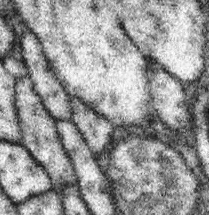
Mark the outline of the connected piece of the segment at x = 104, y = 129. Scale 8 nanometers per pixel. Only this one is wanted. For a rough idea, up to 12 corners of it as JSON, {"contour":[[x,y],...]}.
{"contour":[[70,98],[71,120],[100,160],[113,148],[114,129]]}

